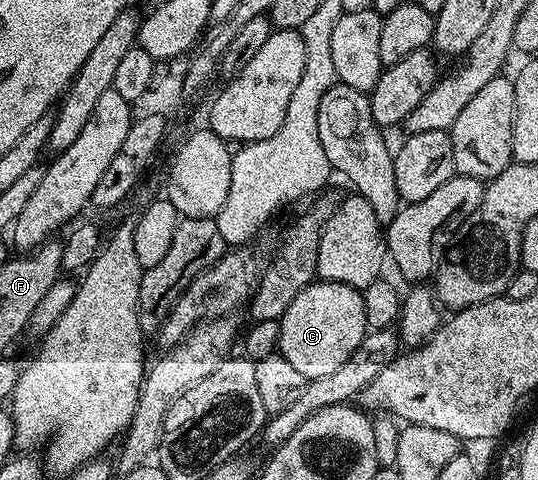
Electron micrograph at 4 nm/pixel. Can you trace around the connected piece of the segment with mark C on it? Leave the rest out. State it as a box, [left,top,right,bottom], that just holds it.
[278,280,369,380]

